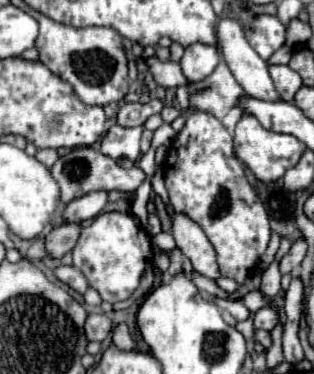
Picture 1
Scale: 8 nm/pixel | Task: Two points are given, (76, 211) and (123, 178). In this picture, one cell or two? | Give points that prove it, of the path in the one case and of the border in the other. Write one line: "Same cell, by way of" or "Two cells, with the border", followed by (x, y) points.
Two cells, with the border (66, 204), (73, 201), (73, 199), (78, 199), (80, 196), (85, 196), (87, 193), (92, 193), (93, 191), (105, 190), (109, 192)

